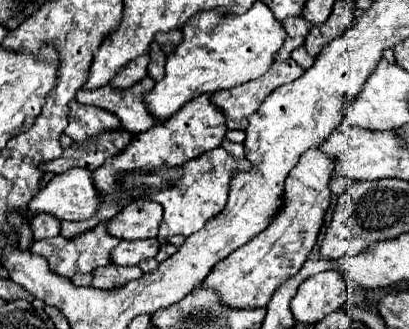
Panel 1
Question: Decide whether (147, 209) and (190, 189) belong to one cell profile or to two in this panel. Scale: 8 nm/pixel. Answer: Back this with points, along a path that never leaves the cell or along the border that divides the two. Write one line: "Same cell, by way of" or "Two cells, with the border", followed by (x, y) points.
Two cells, with the border (143, 194), (147, 198), (152, 199), (152, 201), (160, 203), (160, 205), (162, 205), (163, 207), (163, 221), (159, 228), (159, 237)

